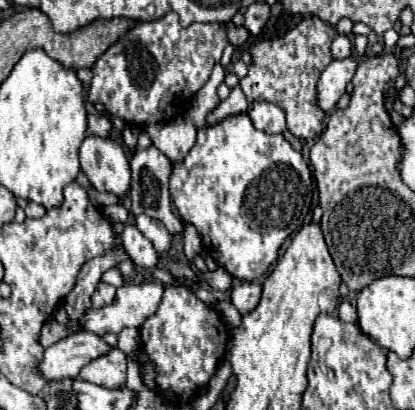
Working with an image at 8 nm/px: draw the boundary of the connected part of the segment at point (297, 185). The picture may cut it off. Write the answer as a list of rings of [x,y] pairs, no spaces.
[[[233,115],[233,117],[223,119],[223,121],[217,123],[217,125],[197,129],[197,143],[193,145],[193,149],[191,149],[181,161],[173,163],[171,179],[169,179],[169,193],[171,193],[171,201],[173,201],[173,207],[175,207],[177,215],[179,215],[185,223],[191,223],[191,225],[199,231],[205,251],[217,261],[217,265],[223,267],[227,273],[231,273],[231,275],[237,277],[237,279],[253,281],[253,279],[259,279],[259,277],[263,277],[263,275],[267,273],[267,269],[277,261],[277,257],[279,257],[279,247],[283,245],[283,241],[303,225],[303,211],[311,211],[313,179],[311,179],[311,171],[309,171],[309,165],[307,165],[307,161],[303,159],[303,155],[301,155],[297,149],[293,149],[291,143],[285,141],[283,135],[267,135],[267,133],[263,133],[263,131],[257,131],[257,129],[251,125],[249,115]]]

